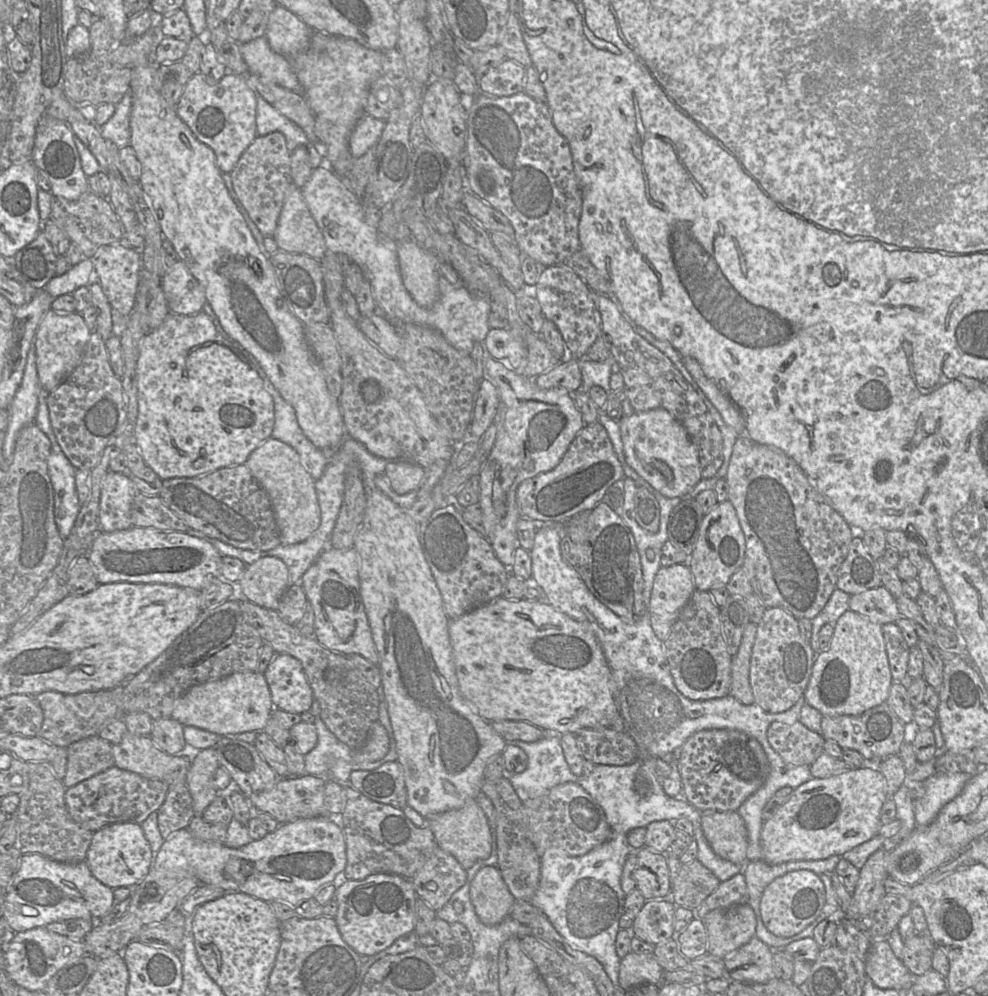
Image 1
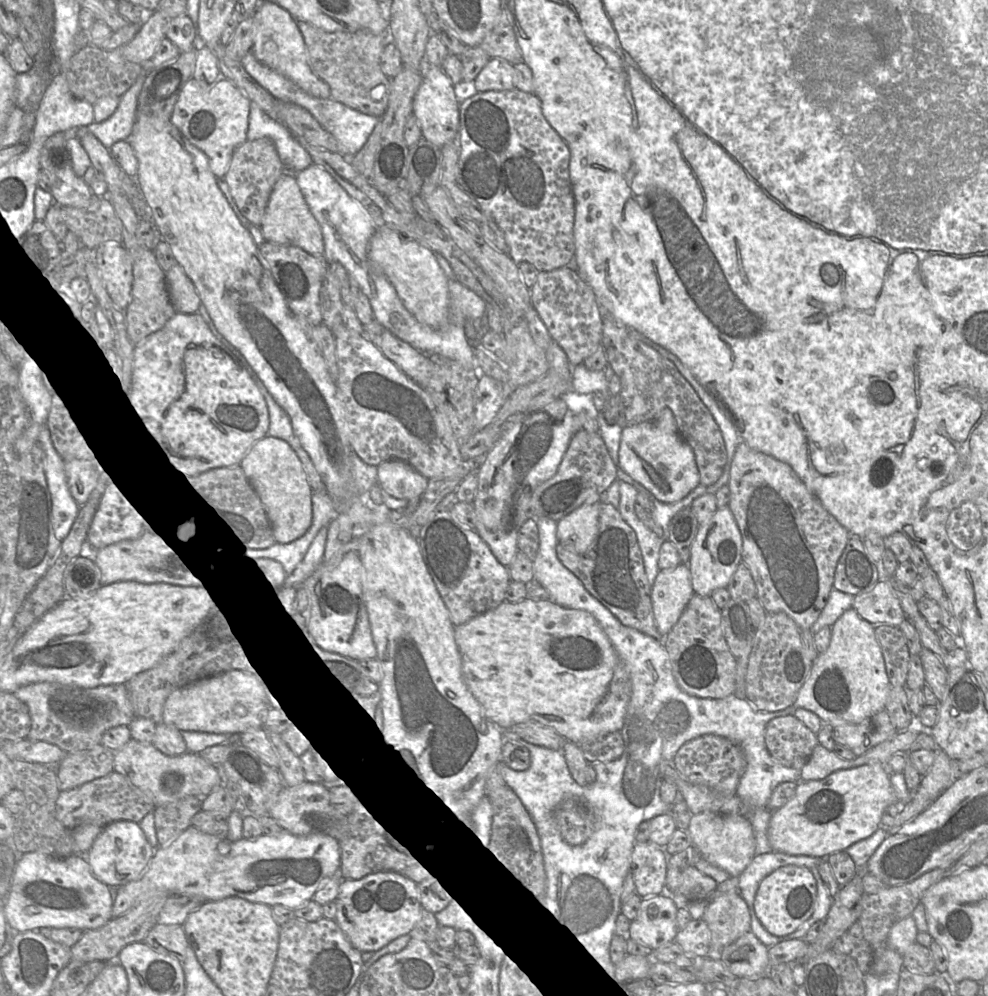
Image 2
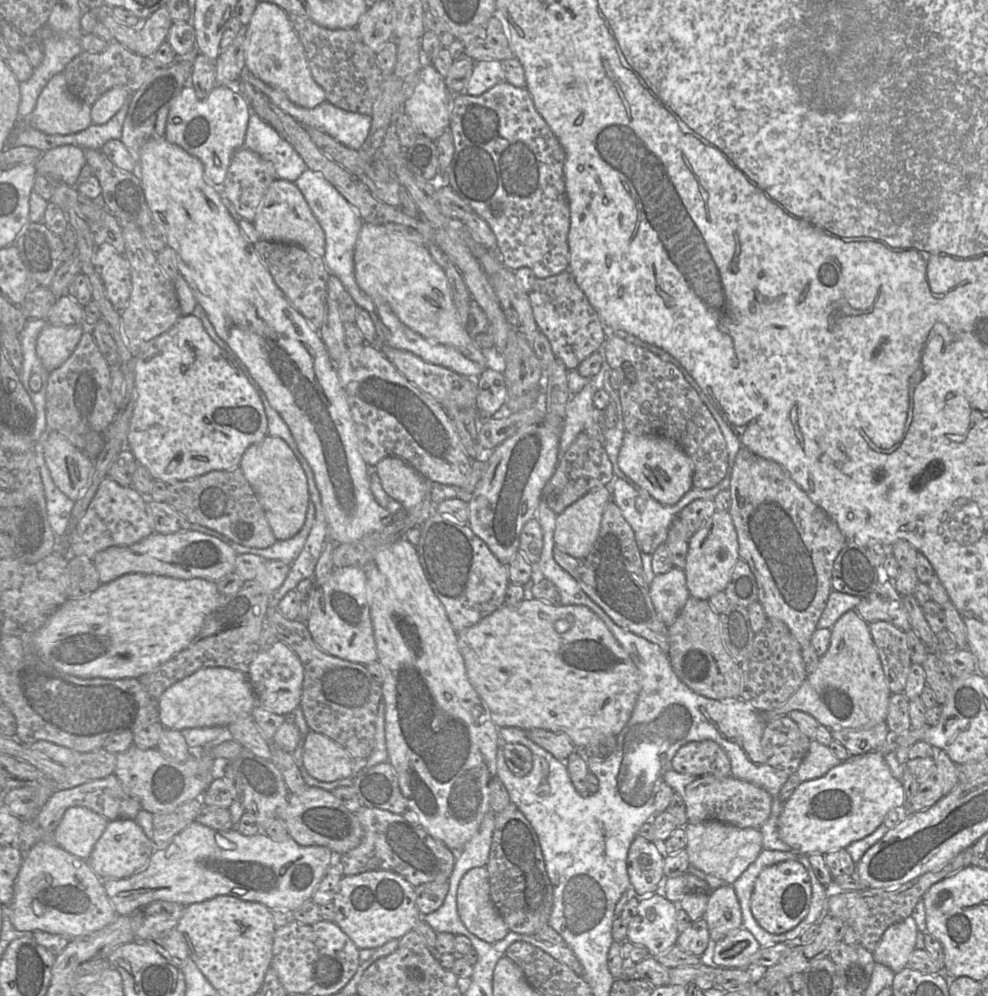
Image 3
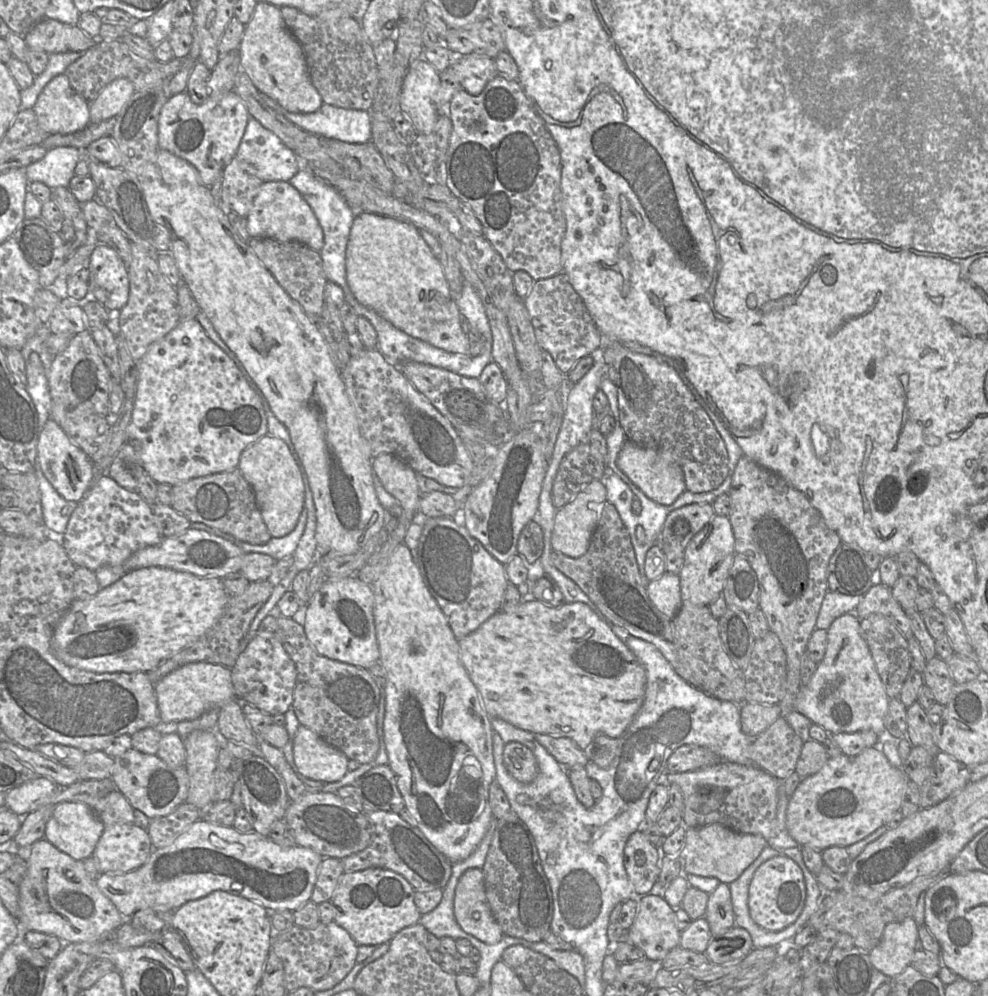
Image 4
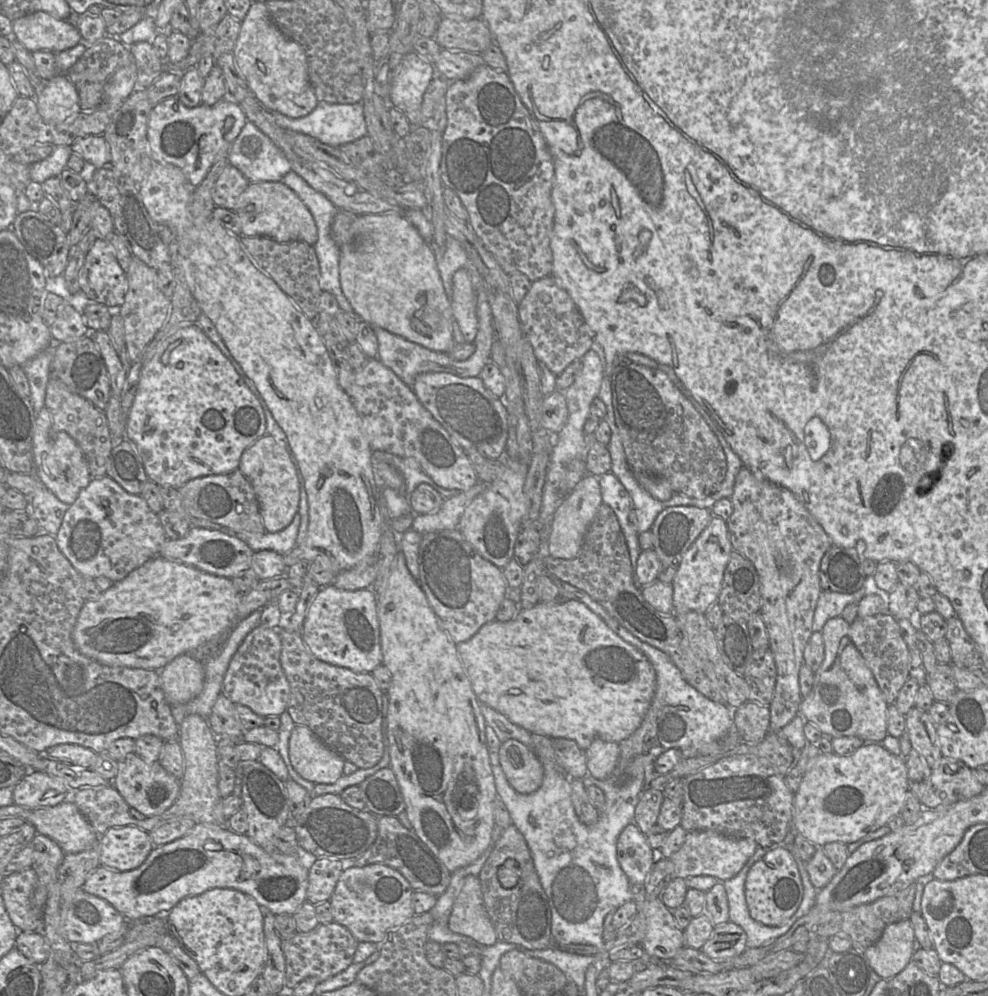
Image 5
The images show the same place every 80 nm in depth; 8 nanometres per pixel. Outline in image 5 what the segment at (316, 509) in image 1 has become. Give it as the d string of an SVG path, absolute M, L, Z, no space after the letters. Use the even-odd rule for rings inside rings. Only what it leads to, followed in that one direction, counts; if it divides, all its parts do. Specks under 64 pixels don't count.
M264 435L245 449L238 469L255 492L265 530L276 533L286 528L298 512L300 500L298 476L286 449L272 436Z

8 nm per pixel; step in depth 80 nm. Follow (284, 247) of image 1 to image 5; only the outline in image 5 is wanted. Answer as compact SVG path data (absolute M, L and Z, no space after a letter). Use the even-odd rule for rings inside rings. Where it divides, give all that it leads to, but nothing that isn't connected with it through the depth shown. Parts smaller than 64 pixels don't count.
M281 181L251 182L239 196L235 212L244 236L269 237L279 243L303 241L311 246L317 241L313 216L297 194Z

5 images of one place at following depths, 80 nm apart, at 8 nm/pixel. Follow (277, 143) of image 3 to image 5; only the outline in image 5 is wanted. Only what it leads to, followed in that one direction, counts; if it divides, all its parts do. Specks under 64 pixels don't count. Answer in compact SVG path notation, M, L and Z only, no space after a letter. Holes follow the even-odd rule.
M246 121L234 140L228 154L229 164L238 168L251 182L281 181L291 171L291 165L284 153L254 123Z

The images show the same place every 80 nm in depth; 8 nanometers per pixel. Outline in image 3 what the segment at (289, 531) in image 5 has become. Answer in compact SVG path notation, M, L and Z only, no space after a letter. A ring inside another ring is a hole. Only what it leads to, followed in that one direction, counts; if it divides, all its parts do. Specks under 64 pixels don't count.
M309 501L306 520L302 529L293 538L288 540L277 540L268 548L252 548L243 546L217 531L199 524L192 524L191 530L218 538L225 544L229 545L237 555L255 554L263 557L266 560L282 561L283 563L291 566L303 550L314 521L315 507L313 503Z

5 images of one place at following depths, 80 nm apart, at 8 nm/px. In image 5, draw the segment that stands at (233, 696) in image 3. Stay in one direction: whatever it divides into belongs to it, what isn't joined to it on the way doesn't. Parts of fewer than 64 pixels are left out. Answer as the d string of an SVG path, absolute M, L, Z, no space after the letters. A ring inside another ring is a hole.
M183 654L159 671L160 683L171 706L184 704L195 698L204 685L204 662Z

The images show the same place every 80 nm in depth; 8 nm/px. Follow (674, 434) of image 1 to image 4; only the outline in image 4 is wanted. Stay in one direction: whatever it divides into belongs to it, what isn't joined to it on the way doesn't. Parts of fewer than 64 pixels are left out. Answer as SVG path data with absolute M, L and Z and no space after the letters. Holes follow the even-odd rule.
M626 439L617 465L648 498L658 504L672 504L686 490L683 471L669 451L642 448Z

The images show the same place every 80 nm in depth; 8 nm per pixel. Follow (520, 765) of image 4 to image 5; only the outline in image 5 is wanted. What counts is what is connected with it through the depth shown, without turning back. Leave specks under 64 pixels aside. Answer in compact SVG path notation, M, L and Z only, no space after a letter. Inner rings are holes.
M515 739L501 744L500 764L509 784L520 794L531 794L542 784L544 768L534 751Z

